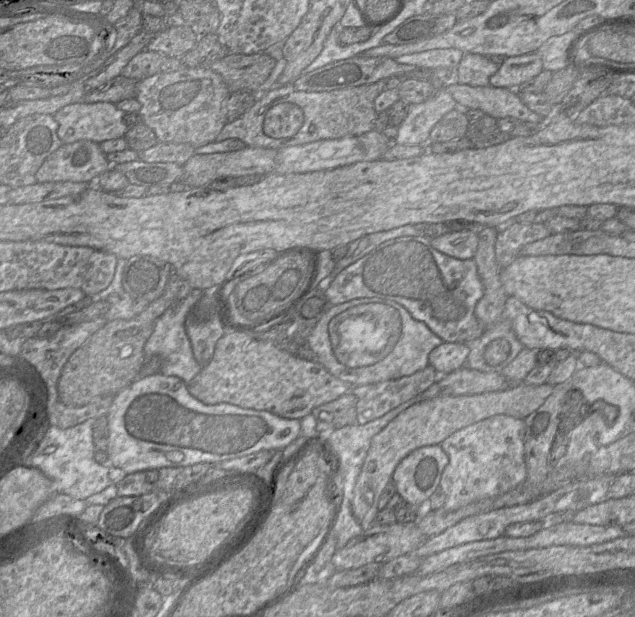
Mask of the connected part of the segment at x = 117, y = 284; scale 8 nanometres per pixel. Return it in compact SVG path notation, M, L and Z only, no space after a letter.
M118 258L112 282L96 296L91 296L94 300L101 299L110 304L110 308L104 316L108 322L116 319L129 320L135 316L133 299L122 285L122 273L126 263L126 259Z

